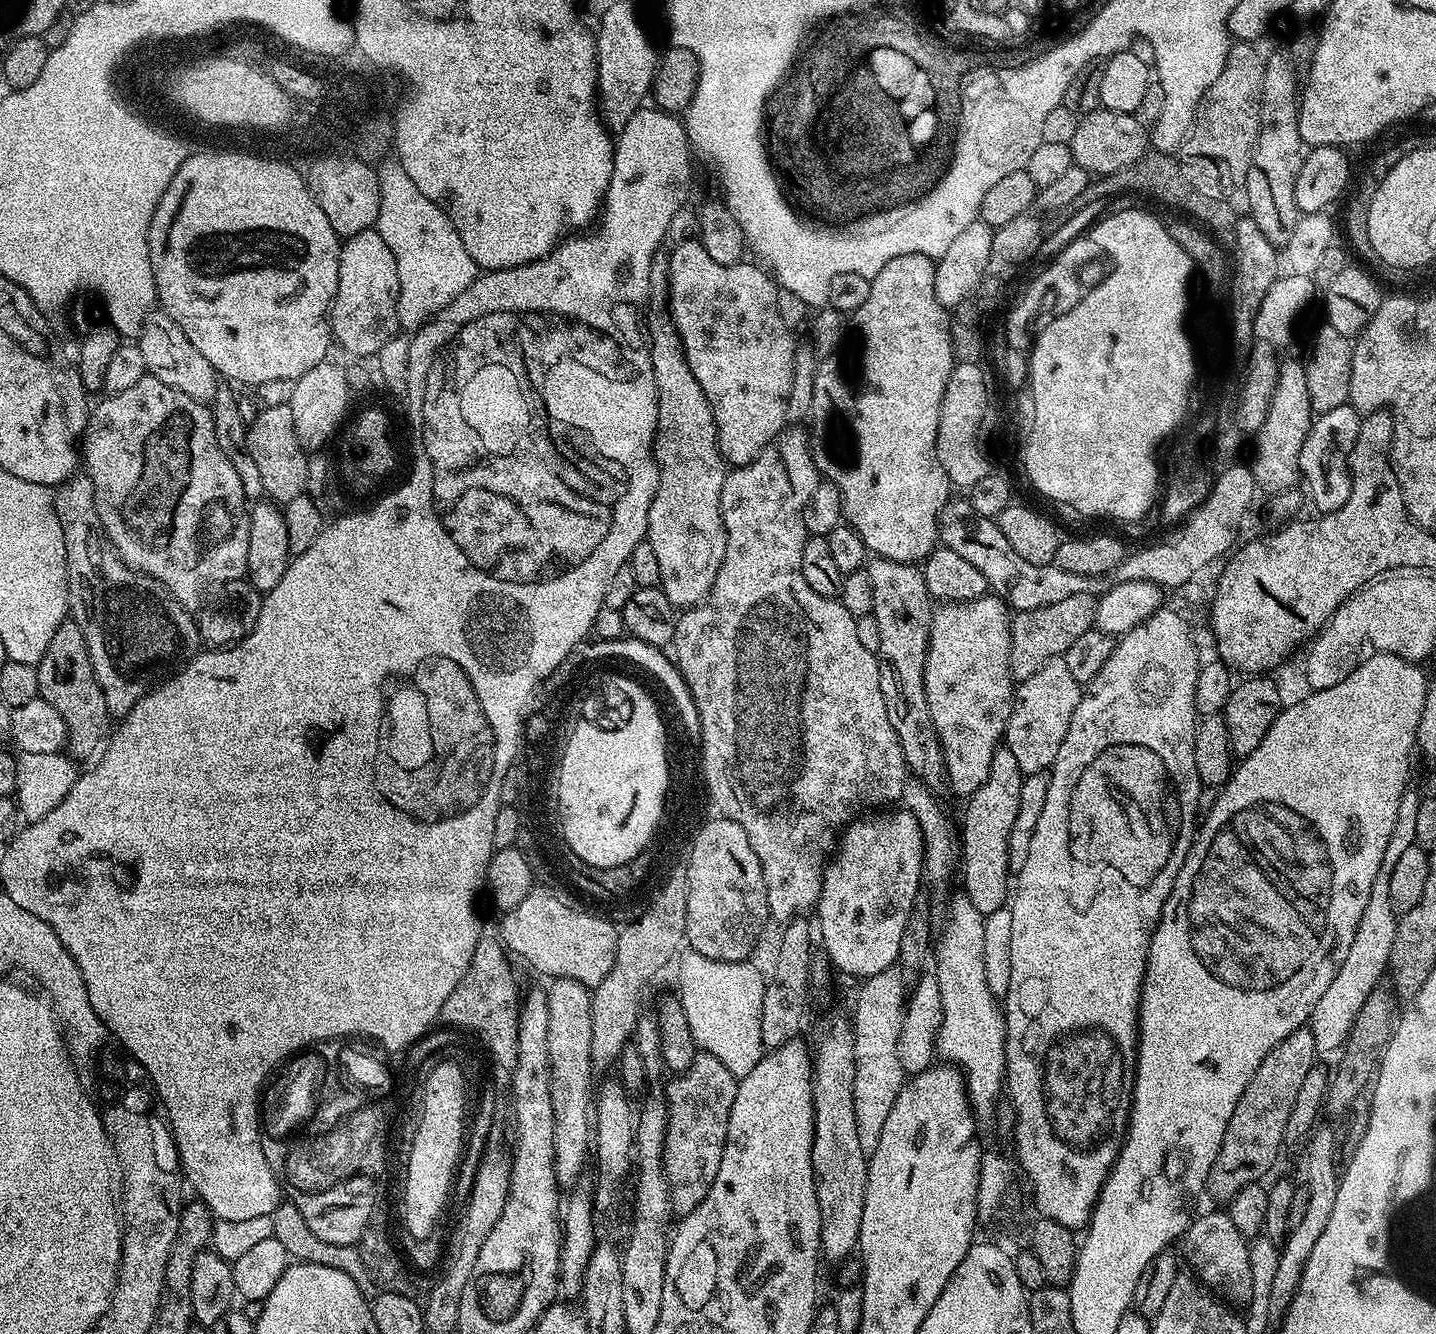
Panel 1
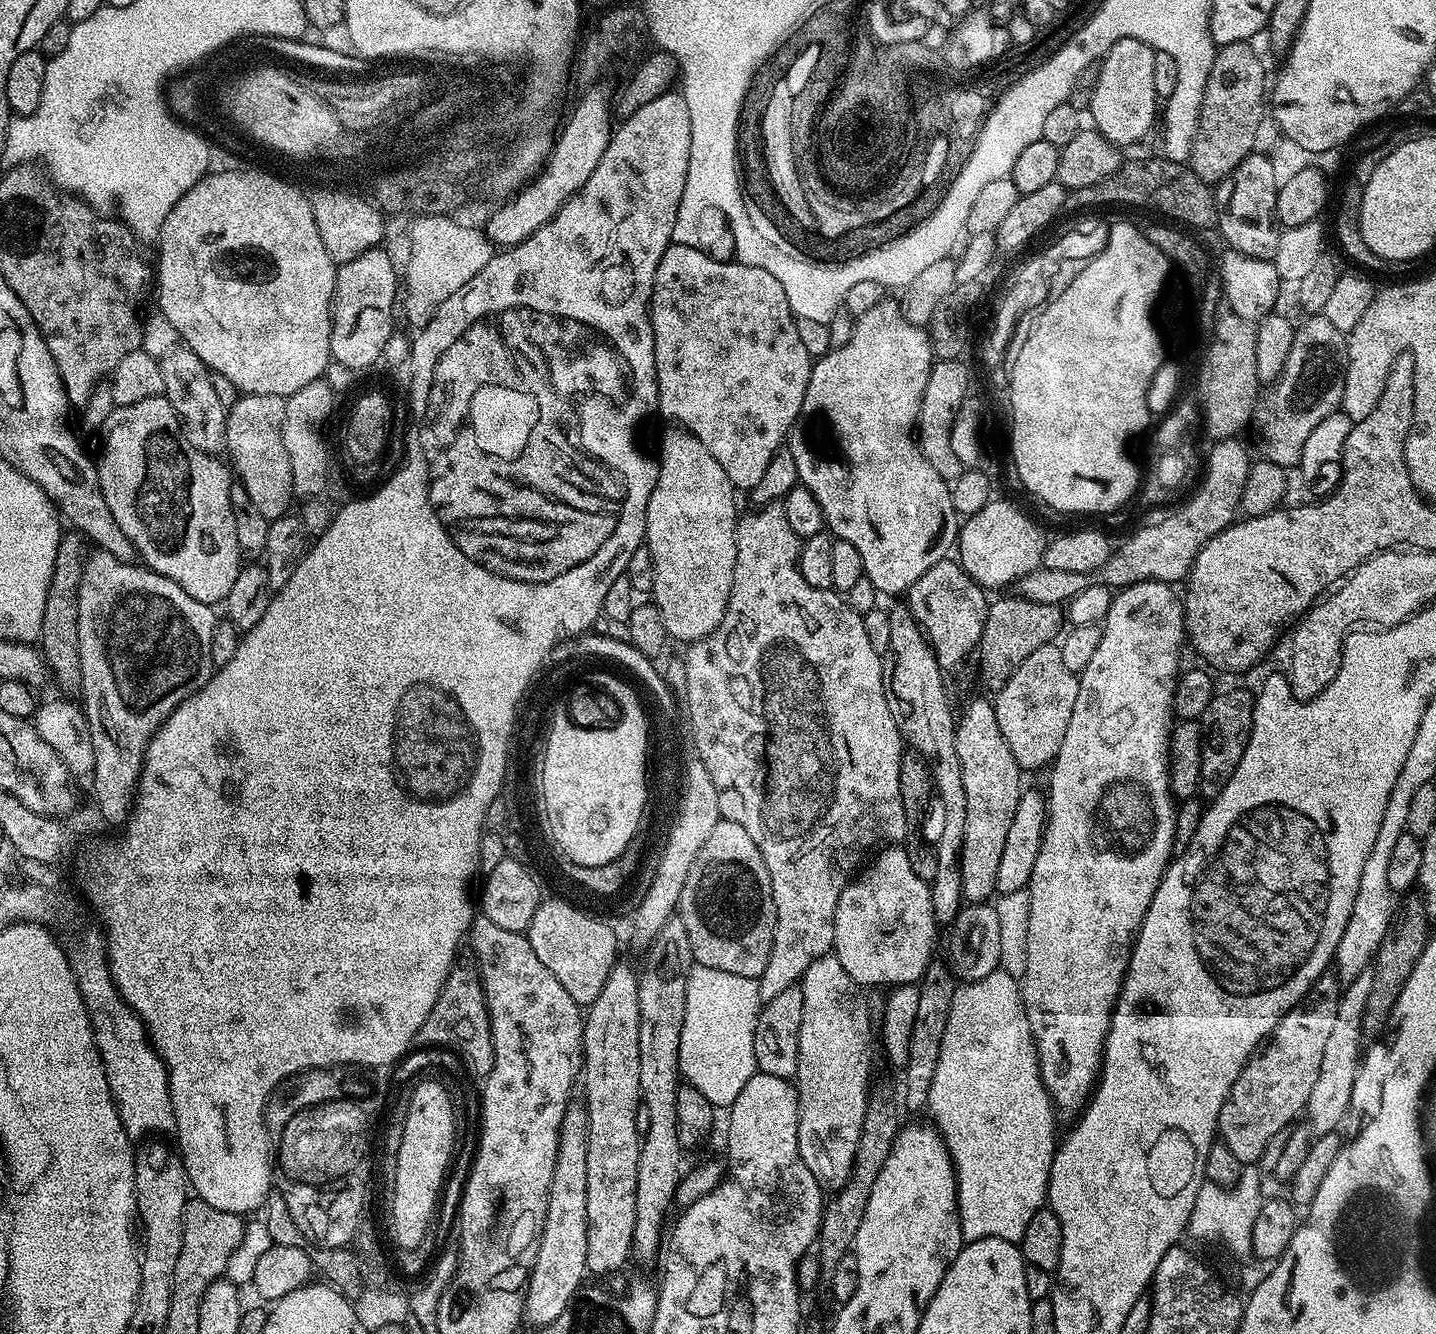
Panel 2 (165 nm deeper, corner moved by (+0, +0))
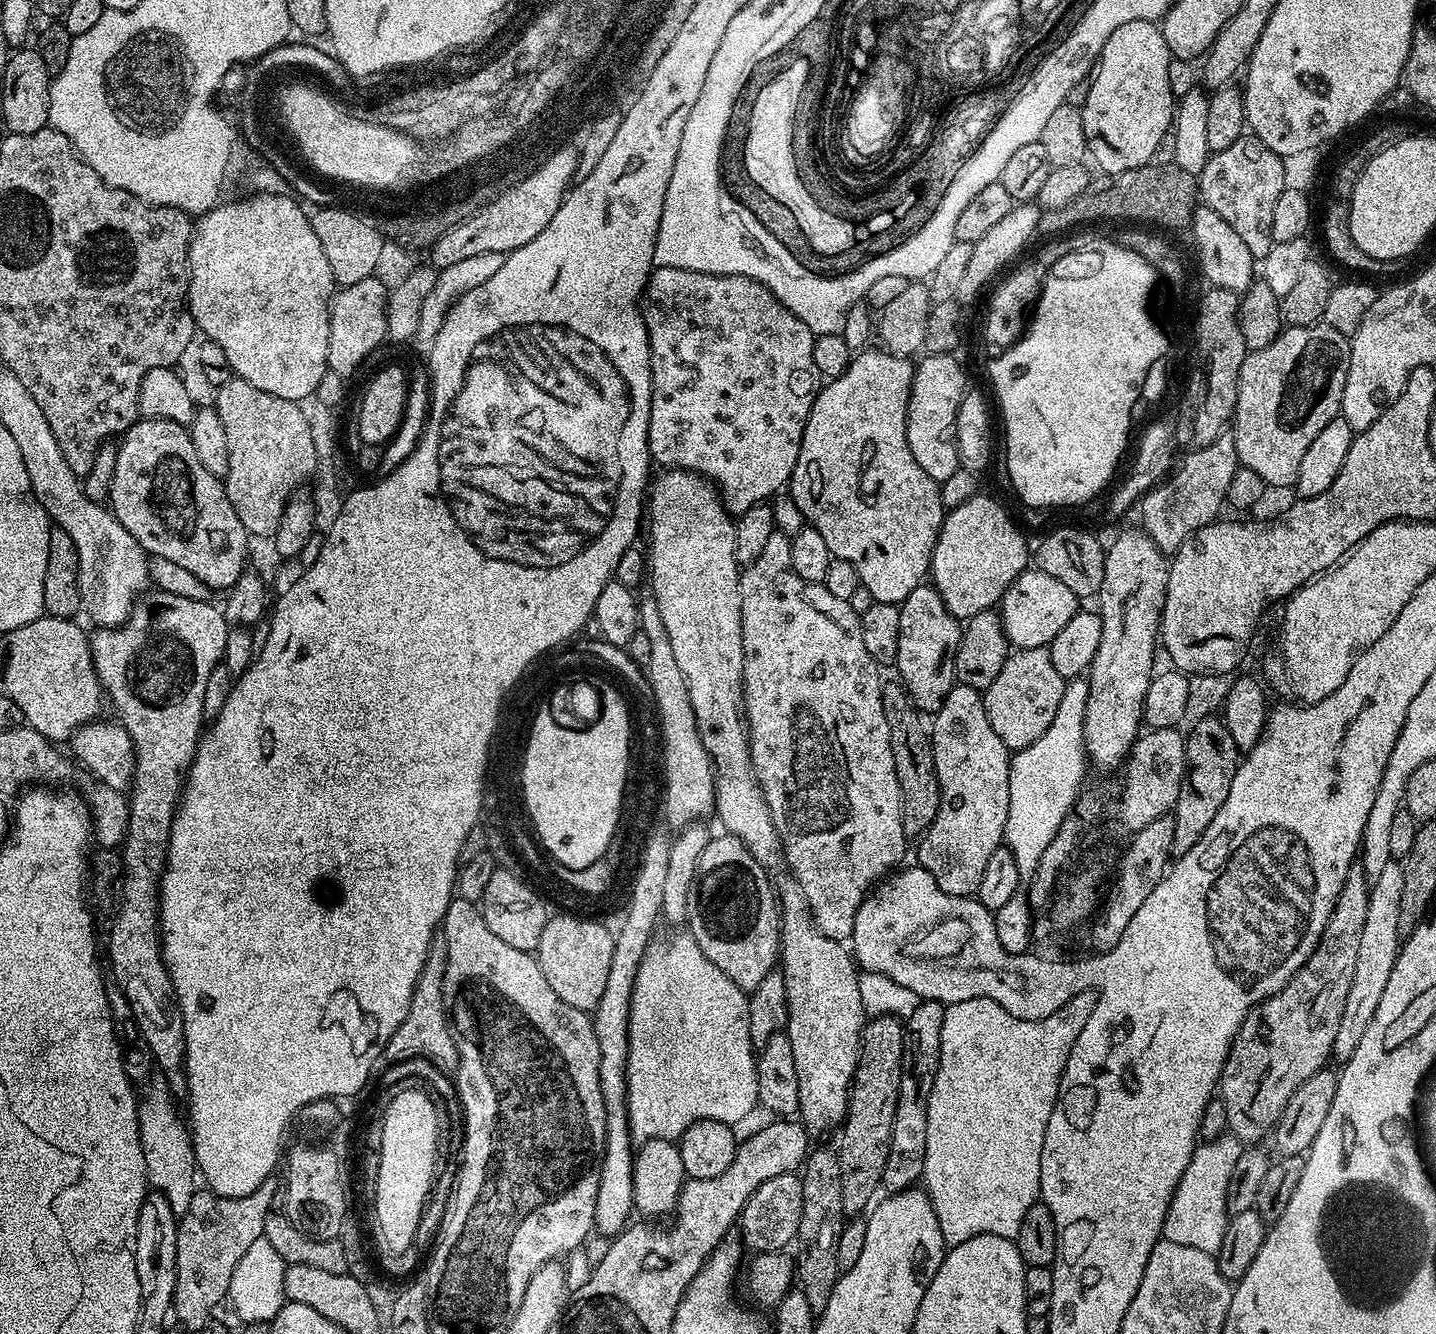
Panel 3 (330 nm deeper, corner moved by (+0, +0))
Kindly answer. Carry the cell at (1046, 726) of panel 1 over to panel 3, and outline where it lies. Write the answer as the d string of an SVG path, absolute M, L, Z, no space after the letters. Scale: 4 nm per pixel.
M1047 647L1015 649L1006 658L1002 670L998 670L998 678L982 692L986 718L990 718L994 734L998 734L1010 750L1026 748L1036 742L1054 721L1065 685L1064 676L1058 674L1054 662L1050 662Z

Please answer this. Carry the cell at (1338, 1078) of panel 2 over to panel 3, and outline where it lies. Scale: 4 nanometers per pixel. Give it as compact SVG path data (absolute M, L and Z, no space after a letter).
M1403 863L1387 864L1368 889L1366 922L1358 938L1358 962L1354 966L1350 991L1346 994L1346 1006L1342 1006L1342 1018L1338 1018L1338 1034L1334 1034L1332 1056L1338 1058L1337 1061L1348 1060L1358 1042L1362 1042L1362 1034L1366 1034L1366 1026L1370 1026L1370 1018L1374 1018L1378 1002L1382 1002L1382 994L1386 991L1386 982L1394 971L1394 962L1402 947L1402 938L1398 934L1398 909L1402 906L1403 873Z

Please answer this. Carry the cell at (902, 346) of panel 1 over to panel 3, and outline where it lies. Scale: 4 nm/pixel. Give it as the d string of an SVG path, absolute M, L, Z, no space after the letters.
M857 351L850 366L838 378L827 381L814 398L798 462L792 471L790 495L798 502L805 521L826 538L833 557L850 562L858 570L860 582L870 590L877 604L901 605L929 575L932 551L946 509L940 497L940 484L918 466L914 454L910 454L910 442L906 442L913 361L892 352L868 351Z

